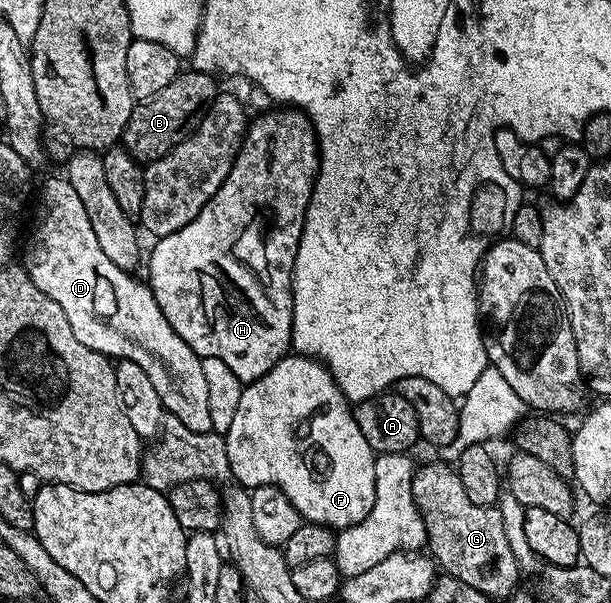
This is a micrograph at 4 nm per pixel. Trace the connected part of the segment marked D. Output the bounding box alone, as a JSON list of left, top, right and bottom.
[22,175,212,433]

